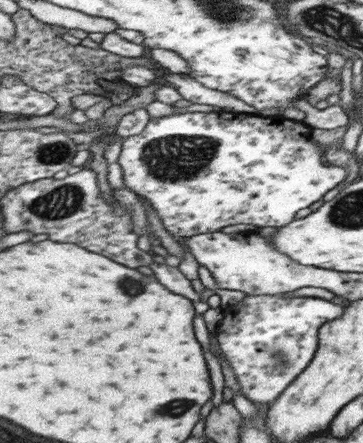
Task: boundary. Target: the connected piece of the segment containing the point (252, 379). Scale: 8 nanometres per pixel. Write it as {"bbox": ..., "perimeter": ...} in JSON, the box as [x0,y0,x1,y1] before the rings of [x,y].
{"bbox":[216,295,344,402],"perimeter":[[[247,295],[232,306],[223,309],[223,319],[216,328],[222,352],[228,359],[234,374],[240,383],[241,390],[254,402],[274,402],[292,382],[310,366],[319,349],[320,330],[326,322],[342,318],[344,306],[328,302],[324,298],[282,298],[280,295]]]}

